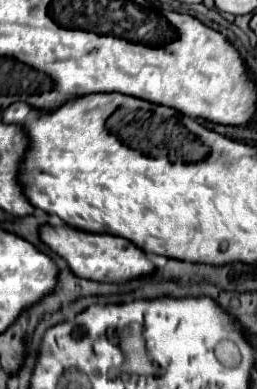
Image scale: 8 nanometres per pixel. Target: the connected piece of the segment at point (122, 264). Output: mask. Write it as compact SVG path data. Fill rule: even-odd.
M45 223L39 227L39 237L51 251L55 251L59 257L67 261L67 265L77 277L85 277L101 283L107 283L107 281L115 283L115 281L127 281L127 279L155 271L155 265L145 257L145 253L137 245L117 235L89 233L89 231L73 229L69 225Z

